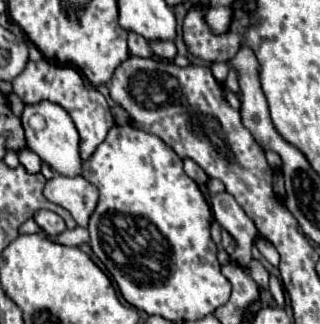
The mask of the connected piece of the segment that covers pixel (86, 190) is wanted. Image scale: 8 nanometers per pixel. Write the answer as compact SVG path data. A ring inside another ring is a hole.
M56 175L46 183L44 197L70 211L80 227L88 227L88 219L98 203L98 189L80 175Z

